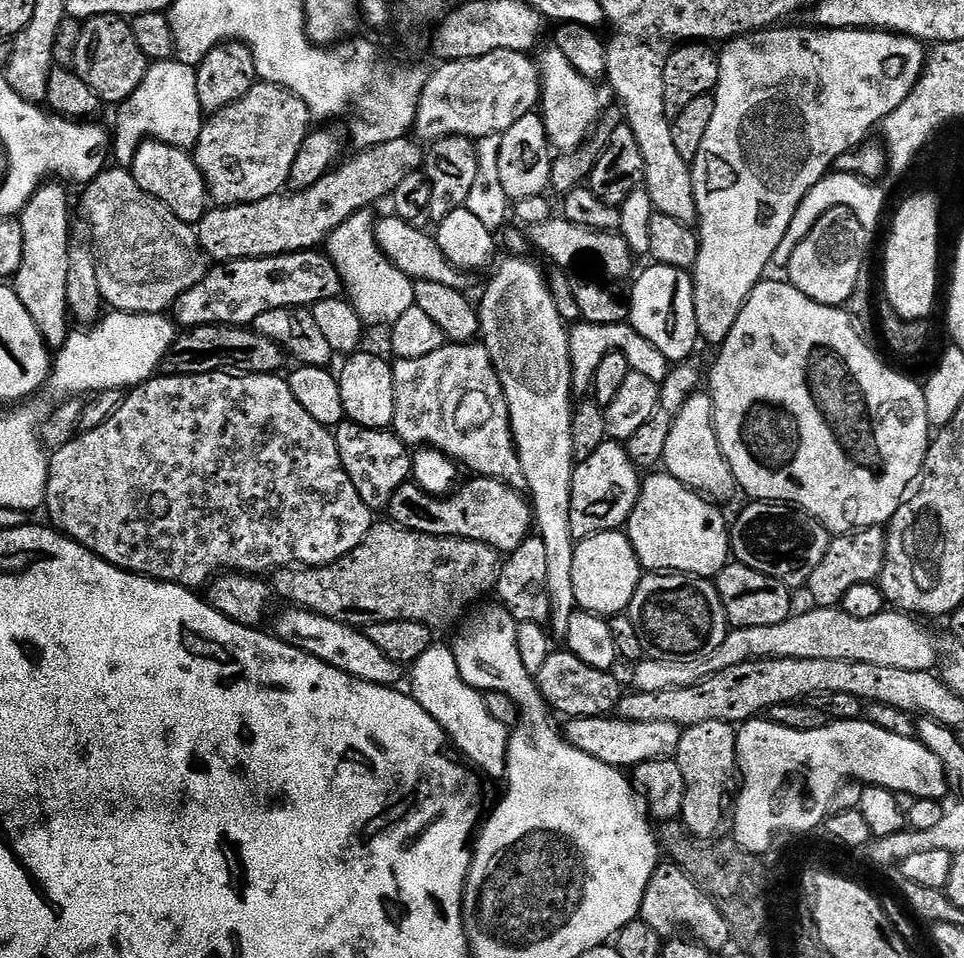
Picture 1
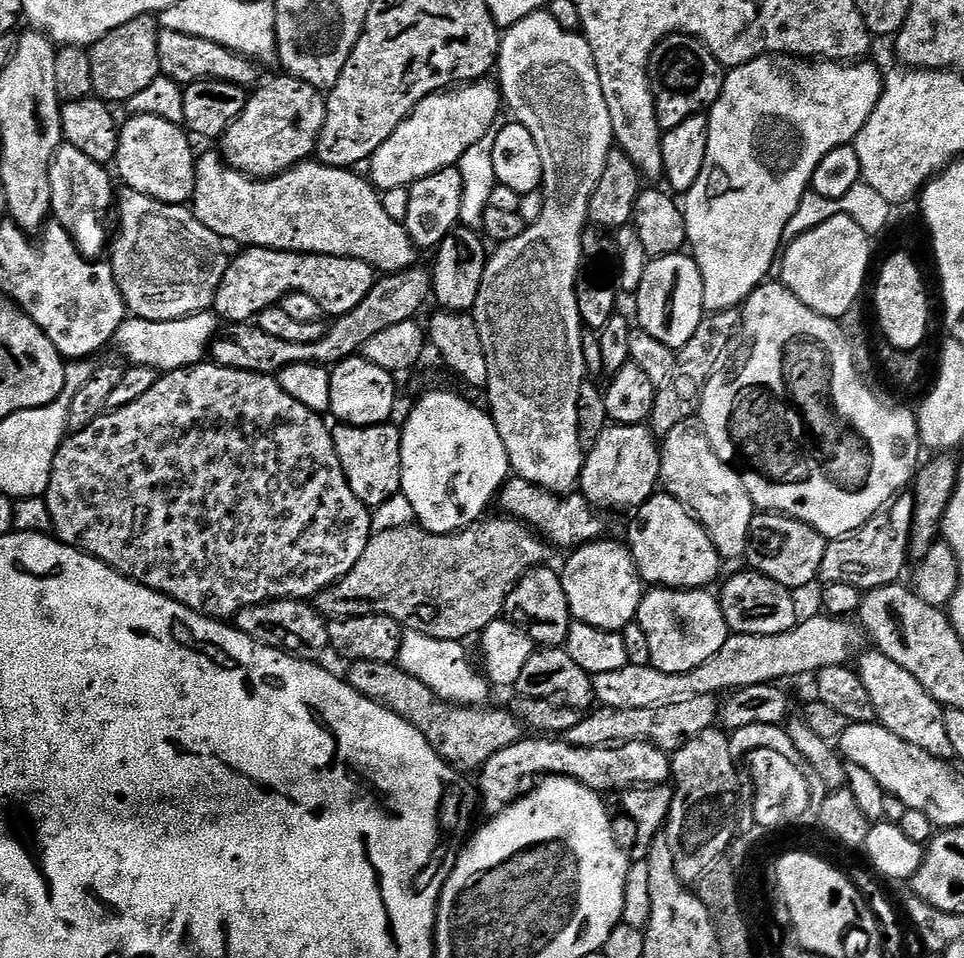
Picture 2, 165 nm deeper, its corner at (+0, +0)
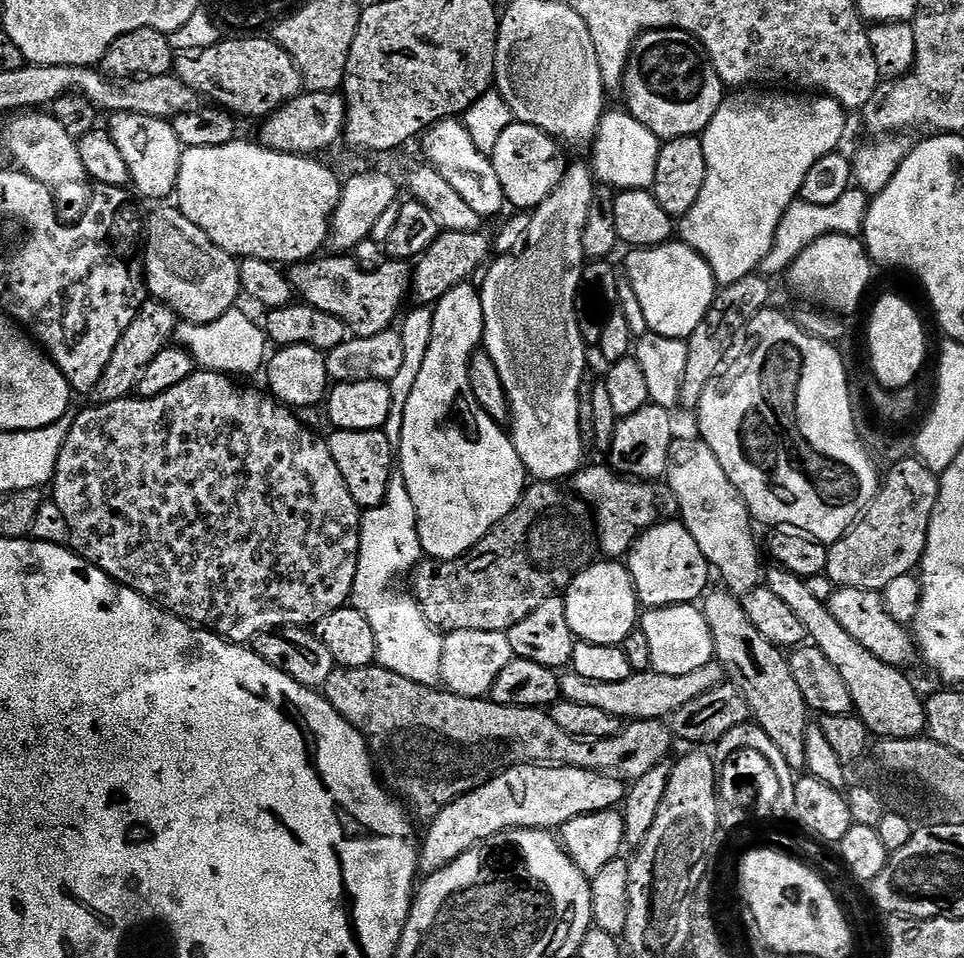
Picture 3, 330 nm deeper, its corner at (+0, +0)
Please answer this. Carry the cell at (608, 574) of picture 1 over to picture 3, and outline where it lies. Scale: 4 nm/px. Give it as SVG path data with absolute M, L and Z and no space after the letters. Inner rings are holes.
M600 558L583 568L574 582L570 582L563 598L566 620L570 622L570 630L577 641L585 640L598 646L620 646L630 633L637 631L642 605L627 567L615 559Z

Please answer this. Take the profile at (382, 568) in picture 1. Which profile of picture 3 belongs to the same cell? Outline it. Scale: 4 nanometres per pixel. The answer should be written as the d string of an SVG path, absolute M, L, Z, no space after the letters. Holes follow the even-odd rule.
M532 482L525 487L520 505L498 526L494 526L476 543L467 556L458 560L435 561L425 559L416 565L414 595L430 623L444 634L458 630L490 630L507 633L522 618L534 614L546 598L567 592L570 582L589 564L598 552L596 526L591 508L575 494L563 492L556 482Z

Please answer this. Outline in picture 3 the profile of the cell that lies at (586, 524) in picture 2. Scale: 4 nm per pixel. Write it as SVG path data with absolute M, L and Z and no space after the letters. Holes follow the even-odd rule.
M607 463L590 464L581 467L580 471L571 477L570 485L572 484L571 491L592 510L598 548L605 557L627 557L628 551L642 533L661 521L671 521L679 513L678 502L668 487L622 476Z

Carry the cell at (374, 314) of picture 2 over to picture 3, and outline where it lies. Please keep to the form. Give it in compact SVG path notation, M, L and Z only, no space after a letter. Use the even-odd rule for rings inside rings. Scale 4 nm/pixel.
M441 231L430 250L419 256L412 269L411 295L414 300L416 296L417 305L435 306L443 296L450 294L450 290L454 290L454 286L469 283L473 279L472 275L476 271L479 273L489 263L494 252L494 240L491 235L487 236L486 232Z

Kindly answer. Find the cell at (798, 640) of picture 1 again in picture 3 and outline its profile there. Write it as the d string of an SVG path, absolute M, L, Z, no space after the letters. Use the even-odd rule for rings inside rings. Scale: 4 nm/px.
M713 662L702 666L702 670L694 670L691 674L658 674L657 672L633 672L626 682L590 682L590 678L582 678L575 674L565 675L562 680L563 699L570 702L582 702L582 706L595 706L598 710L606 710L606 714L614 714L625 721L664 720L673 712L682 710L686 702L694 702L702 694L714 690L725 683L726 673L723 664Z

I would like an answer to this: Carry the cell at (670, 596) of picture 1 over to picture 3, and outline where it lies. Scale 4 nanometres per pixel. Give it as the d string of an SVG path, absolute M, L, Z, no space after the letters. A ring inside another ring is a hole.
M671 604L665 608L647 609L642 616L642 631L650 641L652 671L658 674L691 674L713 663L716 647L703 607L696 604Z

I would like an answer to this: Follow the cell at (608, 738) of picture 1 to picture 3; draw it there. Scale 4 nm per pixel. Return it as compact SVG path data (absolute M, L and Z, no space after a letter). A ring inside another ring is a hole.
M515 764L497 774L490 782L478 786L473 792L467 792L454 802L450 802L427 825L428 833L423 833L420 850L420 872L431 874L442 870L450 862L454 862L466 850L470 850L482 840L489 840L499 832L508 832L511 828L543 828L559 830L570 818L578 818L591 812L606 812L623 805L626 795L625 781L619 776L610 776L607 772L582 770L581 768L565 768L547 764Z

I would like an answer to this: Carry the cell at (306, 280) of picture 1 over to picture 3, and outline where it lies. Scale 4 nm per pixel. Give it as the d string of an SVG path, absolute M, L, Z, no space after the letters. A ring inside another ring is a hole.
M331 255L325 260L305 260L287 269L295 295L305 304L326 310L326 314L334 314L334 318L342 318L353 337L370 338L389 331L395 325L392 323L396 315L397 320L401 315L404 299L409 299L413 265L406 260L388 260L367 272L351 260L351 255Z

